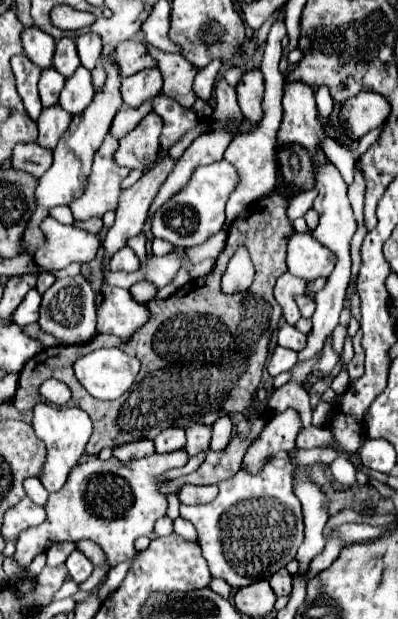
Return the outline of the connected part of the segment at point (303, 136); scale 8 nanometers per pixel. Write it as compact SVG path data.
M292 80L284 84L284 118L278 132L278 144L298 142L310 156L320 148L320 134L324 134L316 118L314 92L302 80Z

